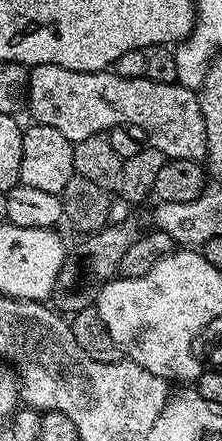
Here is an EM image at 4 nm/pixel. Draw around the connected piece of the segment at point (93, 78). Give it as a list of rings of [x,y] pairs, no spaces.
[[[44,64],[29,71],[24,98],[27,103],[30,101],[30,114],[34,117],[31,119],[37,125],[56,128],[56,132],[60,132],[60,136],[64,136],[69,142],[88,140],[88,136],[109,132],[116,126],[125,126],[143,135],[146,133],[150,137],[149,145],[166,155],[167,159],[202,160],[206,156],[204,116],[200,112],[197,93],[178,85],[177,82],[125,78],[110,68],[96,72],[76,72],[60,68],[56,64]]]

